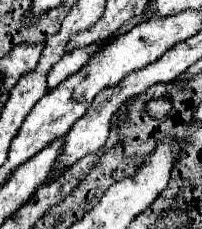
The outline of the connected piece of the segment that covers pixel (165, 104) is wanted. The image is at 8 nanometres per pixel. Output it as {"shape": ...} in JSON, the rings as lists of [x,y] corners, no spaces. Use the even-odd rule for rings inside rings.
{"shape":[[[154,98],[154,100],[146,102],[148,116],[152,116],[156,120],[166,120],[170,114],[170,108],[172,108],[172,102],[168,98]]]}

